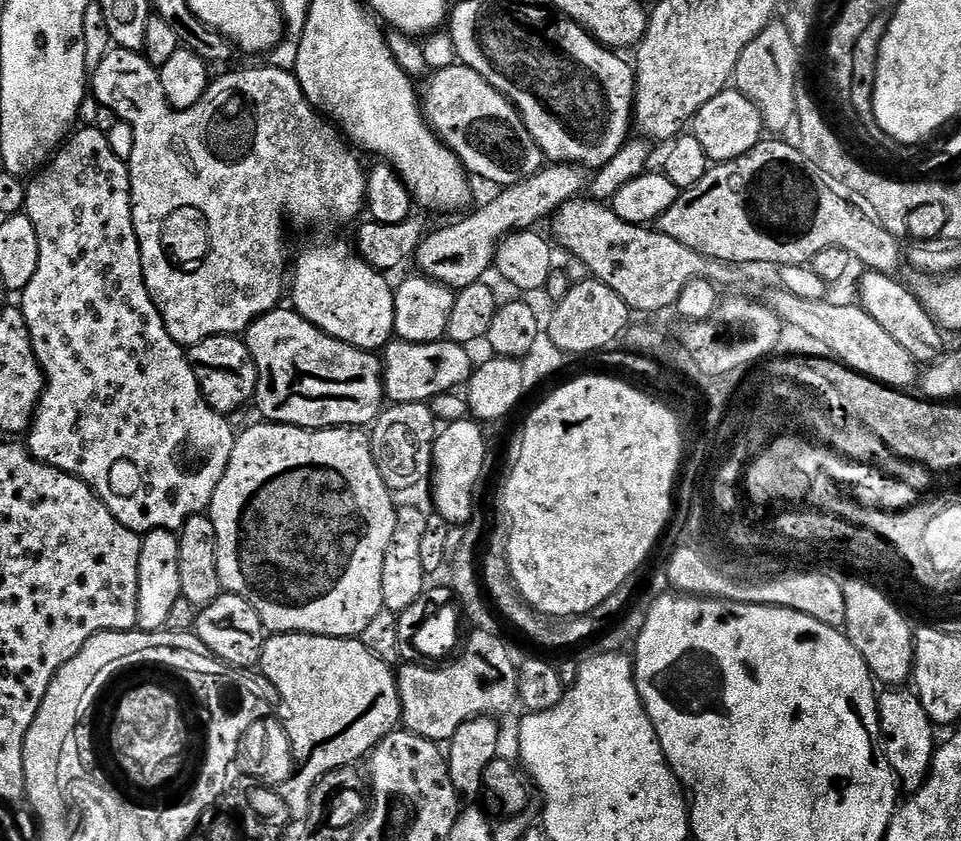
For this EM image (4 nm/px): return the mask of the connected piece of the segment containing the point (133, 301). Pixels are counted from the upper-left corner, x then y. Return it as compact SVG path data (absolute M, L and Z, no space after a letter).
M84 126L79 130L69 135L46 167L35 173L26 184L28 193L24 212L37 228L38 268L34 278L30 279L30 284L24 288L22 293L24 301L19 301L18 307L24 314L36 360L46 377L40 405L37 406L36 414L26 433L26 447L38 462L49 464L51 468L57 468L71 476L77 476L83 484L89 484L93 492L114 514L114 518L122 522L122 526L141 534L159 528L165 528L167 532L179 533L190 517L207 513L211 509L212 495L214 490L218 490L218 482L222 482L222 474L226 474L230 454L236 445L237 433L232 432L231 426L228 425L229 417L225 413L215 412L206 402L198 386L198 378L194 374L192 364L188 361L187 351L174 338L170 338L162 322L162 314L154 306L150 298L150 290L146 290L146 282L142 274L142 254L132 221L132 191L126 161L118 158L118 154L114 154L107 132L98 130L94 126Z

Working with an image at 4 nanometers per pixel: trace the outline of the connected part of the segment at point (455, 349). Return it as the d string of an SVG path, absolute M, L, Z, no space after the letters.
M399 338L393 339L383 349L384 395L392 404L432 402L435 396L451 388L467 385L474 371L474 363L468 357L469 349L451 340L435 340L429 344L411 344Z

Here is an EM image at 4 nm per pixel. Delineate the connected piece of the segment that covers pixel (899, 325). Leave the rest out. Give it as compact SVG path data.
M865 271L860 280L860 307L874 318L874 322L880 323L898 343L908 351L910 358L914 358L917 365L928 366L945 355L945 333L939 324L934 323L932 316L922 306L922 302L916 296L911 287L899 284L893 275L885 272Z

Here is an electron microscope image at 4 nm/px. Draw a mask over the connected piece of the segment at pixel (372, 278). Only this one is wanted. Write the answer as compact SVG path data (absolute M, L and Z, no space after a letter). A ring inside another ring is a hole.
M336 240L333 244L316 244L308 248L300 257L295 257L294 267L290 272L291 307L299 312L316 328L321 328L328 336L338 338L355 348L380 350L393 339L394 298L396 293L393 285L388 285L389 277L379 268L372 267L355 247L352 248L344 240Z

